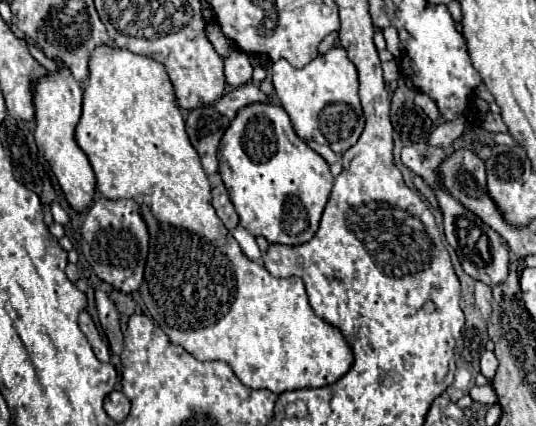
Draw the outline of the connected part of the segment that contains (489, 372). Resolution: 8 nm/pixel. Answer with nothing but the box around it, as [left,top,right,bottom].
[481,350,497,382]

